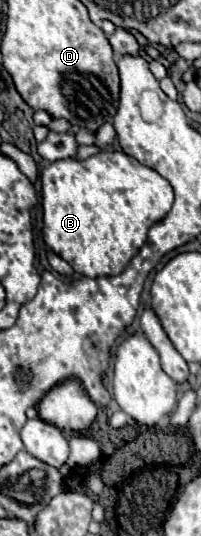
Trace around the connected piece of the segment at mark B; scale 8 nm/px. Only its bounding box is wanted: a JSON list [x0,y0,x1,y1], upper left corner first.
[42,150,174,278]

